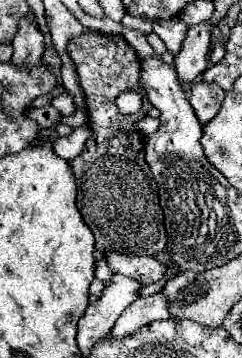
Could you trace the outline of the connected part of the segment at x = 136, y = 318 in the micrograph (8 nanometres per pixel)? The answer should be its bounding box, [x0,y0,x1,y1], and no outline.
[110,294,170,340]

